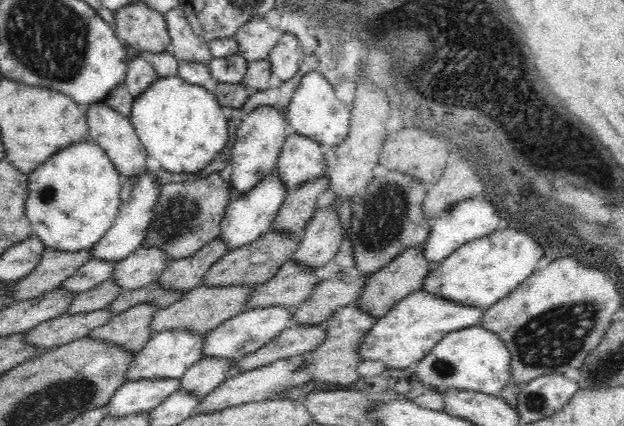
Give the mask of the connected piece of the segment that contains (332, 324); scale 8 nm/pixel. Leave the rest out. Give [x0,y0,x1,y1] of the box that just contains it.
[303,304,376,385]

